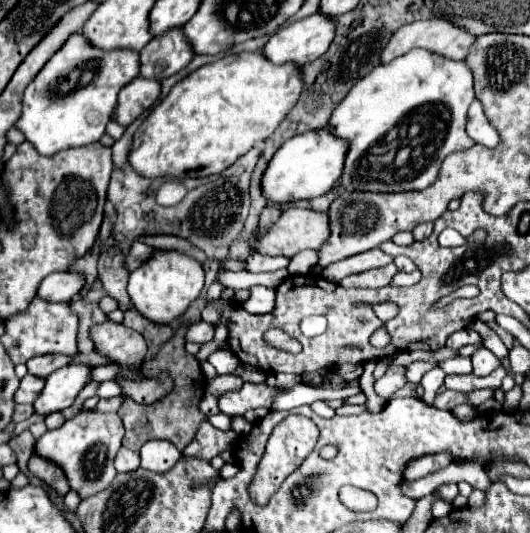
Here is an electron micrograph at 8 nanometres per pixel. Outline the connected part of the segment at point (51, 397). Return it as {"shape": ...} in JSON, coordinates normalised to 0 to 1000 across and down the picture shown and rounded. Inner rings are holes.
{"shape":[[[158,683],[121,687],[98,698],[87,709],[83,732],[75,735],[72,750],[64,754],[64,773],[75,780],[91,780],[98,773],[113,773],[128,765],[147,735],[170,717],[170,690]]]}

